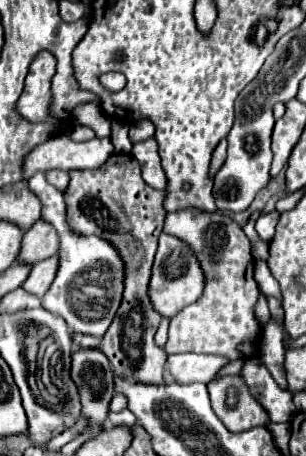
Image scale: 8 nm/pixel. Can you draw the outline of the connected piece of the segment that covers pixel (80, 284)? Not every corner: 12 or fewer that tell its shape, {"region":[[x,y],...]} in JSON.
{"region":[[29,177],[61,239],[43,307],[103,337],[123,293],[111,243],[71,233],[63,193]]}

